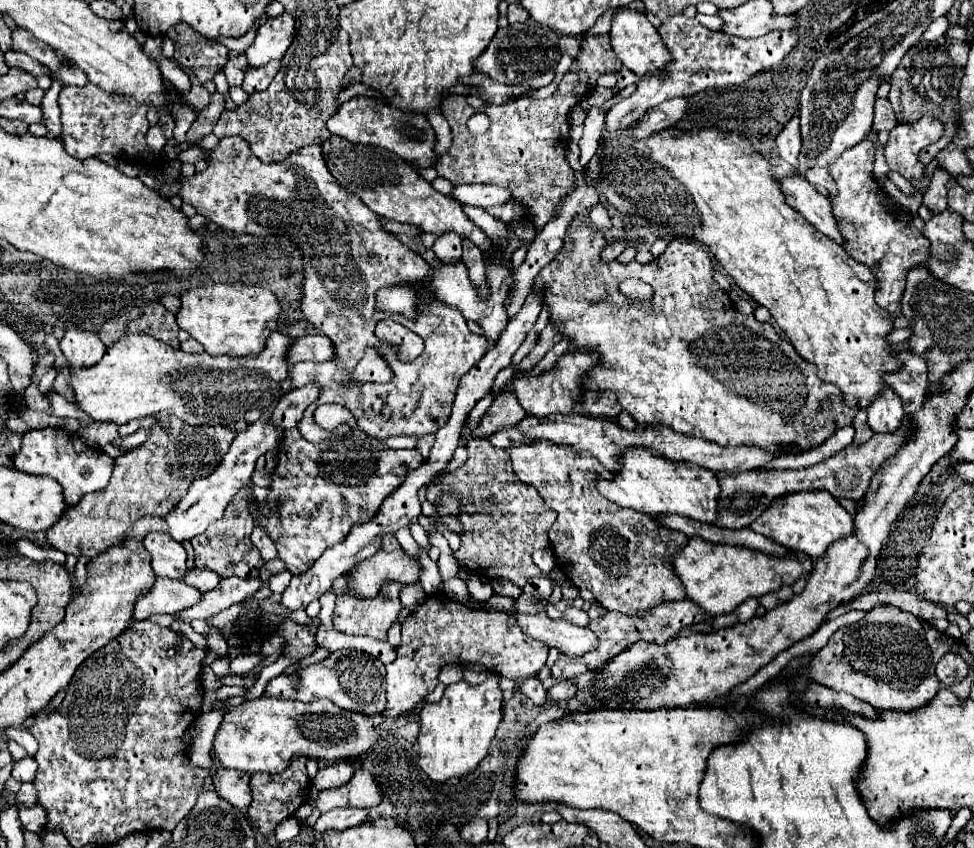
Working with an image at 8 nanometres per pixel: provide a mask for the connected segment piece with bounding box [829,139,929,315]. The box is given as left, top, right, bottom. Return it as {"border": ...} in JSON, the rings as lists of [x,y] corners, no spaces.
{"border":[[[863,139],[859,145],[845,151],[837,163],[829,167],[839,189],[839,195],[831,199],[831,203],[847,241],[845,251],[859,263],[869,265],[875,277],[879,277],[879,305],[893,315],[903,297],[907,271],[929,259],[929,239],[915,229],[911,213],[897,205],[873,179],[873,161],[875,145],[869,139]]]}

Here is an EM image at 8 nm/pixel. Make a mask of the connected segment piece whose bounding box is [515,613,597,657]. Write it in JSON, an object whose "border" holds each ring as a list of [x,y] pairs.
{"border":[[[545,613],[541,615],[515,615],[517,625],[525,635],[543,641],[547,647],[557,647],[571,657],[585,655],[597,647],[597,637],[591,629],[573,625],[563,619],[549,619]]]}

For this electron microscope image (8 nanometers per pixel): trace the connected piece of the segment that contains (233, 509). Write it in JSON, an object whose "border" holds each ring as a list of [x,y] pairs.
{"border":[[[243,487],[237,491],[237,495],[229,501],[225,515],[223,515],[223,533],[219,531],[207,531],[191,539],[191,545],[195,547],[195,567],[197,569],[211,569],[221,579],[223,577],[259,577],[261,569],[265,567],[265,561],[259,555],[259,549],[251,543],[251,531],[255,527],[253,517],[249,515],[249,499],[253,499],[253,487]]]}

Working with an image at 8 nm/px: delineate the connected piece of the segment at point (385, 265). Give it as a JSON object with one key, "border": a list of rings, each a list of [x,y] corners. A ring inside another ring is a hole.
{"border":[[[237,135],[223,137],[221,143],[209,151],[207,171],[195,173],[189,179],[181,177],[179,195],[185,203],[191,203],[199,215],[205,215],[221,229],[257,237],[285,235],[301,249],[301,311],[307,321],[333,341],[337,351],[333,361],[303,361],[291,365],[289,371],[293,389],[309,383],[321,387],[317,403],[305,409],[297,425],[309,443],[329,439],[329,433],[313,421],[313,411],[321,403],[343,403],[353,413],[359,431],[377,439],[399,435],[423,437],[447,423],[461,377],[485,355],[489,343],[485,337],[469,331],[459,311],[443,303],[433,303],[427,297],[423,297],[419,305],[419,321],[375,311],[375,293],[381,287],[423,281],[429,273],[429,265],[397,235],[385,231],[381,217],[365,207],[357,195],[351,195],[337,183],[325,167],[319,145],[307,145],[281,163],[265,165],[253,155],[245,139]],[[387,317],[423,337],[425,351],[421,357],[411,363],[399,363],[395,353],[377,341],[375,325]],[[367,347],[377,347],[381,357],[389,363],[393,371],[389,383],[361,383],[361,387],[353,383],[355,365]]]}

